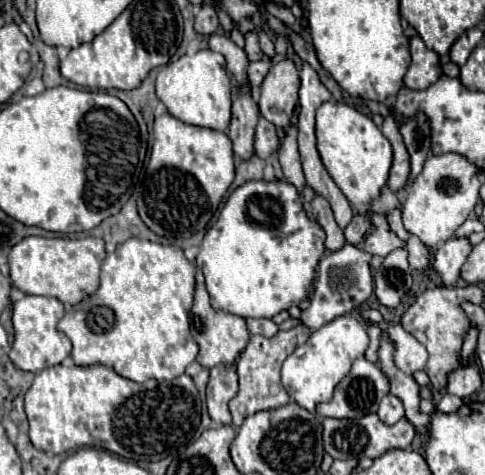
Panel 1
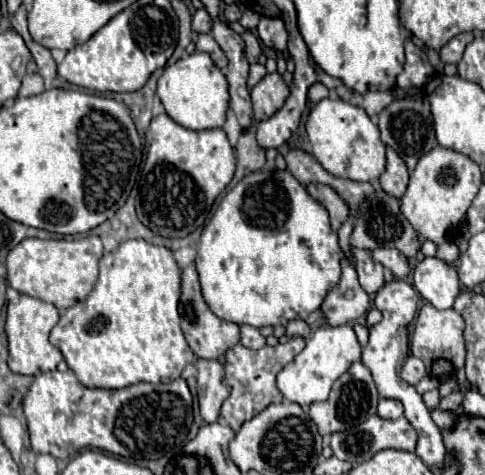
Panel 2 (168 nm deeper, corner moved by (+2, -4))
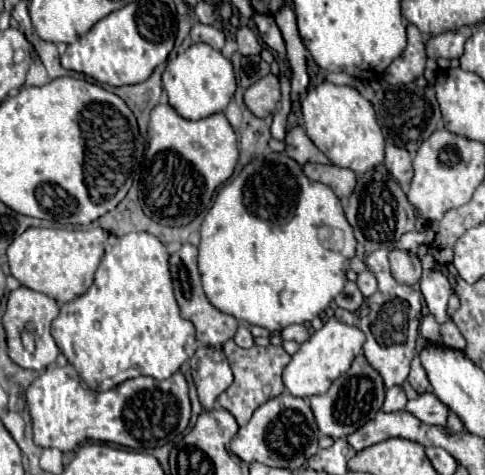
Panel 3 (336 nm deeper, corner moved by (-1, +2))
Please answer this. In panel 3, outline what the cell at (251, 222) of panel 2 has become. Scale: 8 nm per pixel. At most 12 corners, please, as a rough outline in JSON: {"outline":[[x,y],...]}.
{"outline":[[255,156],[201,224],[217,310],[283,330],[343,290],[341,200]]}

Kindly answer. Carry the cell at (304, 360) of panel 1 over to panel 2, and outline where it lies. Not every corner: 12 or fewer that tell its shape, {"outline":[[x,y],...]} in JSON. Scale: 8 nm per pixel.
{"outline":[[350,324],[320,326],[278,388],[308,412],[362,356]]}

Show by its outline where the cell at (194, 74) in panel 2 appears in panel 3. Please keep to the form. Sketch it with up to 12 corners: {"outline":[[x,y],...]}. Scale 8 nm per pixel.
{"outline":[[191,44],[163,72],[187,120],[223,112],[237,82],[209,44]]}

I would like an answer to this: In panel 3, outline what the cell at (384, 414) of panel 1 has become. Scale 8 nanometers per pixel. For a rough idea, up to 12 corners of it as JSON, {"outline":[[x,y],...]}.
{"outline":[[401,386],[387,390],[383,412],[405,408],[407,396]]}

